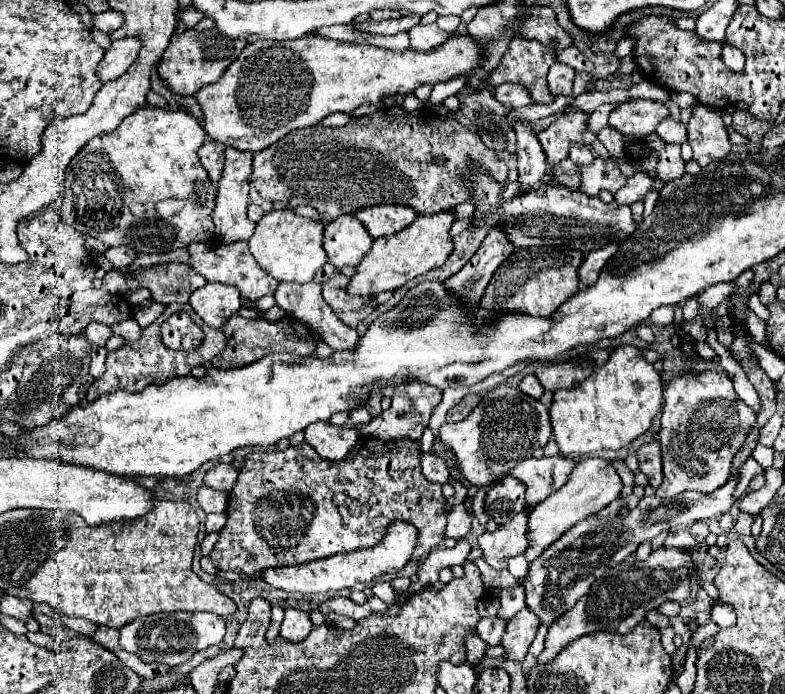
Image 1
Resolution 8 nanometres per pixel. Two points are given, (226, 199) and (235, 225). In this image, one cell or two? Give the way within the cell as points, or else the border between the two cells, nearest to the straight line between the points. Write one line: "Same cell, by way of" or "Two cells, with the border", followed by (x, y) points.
Same cell, by way of (241, 226)

